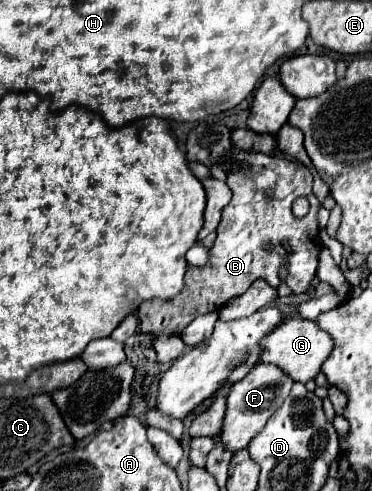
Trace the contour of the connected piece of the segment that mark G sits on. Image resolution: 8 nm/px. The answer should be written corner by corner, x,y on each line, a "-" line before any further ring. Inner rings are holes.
287,318
273,332
269,332
261,340
261,356
259,362
263,364
275,364
281,368
291,380
295,382
309,382
319,372
321,364
331,352
331,338
317,328
315,322
303,320
303,318

